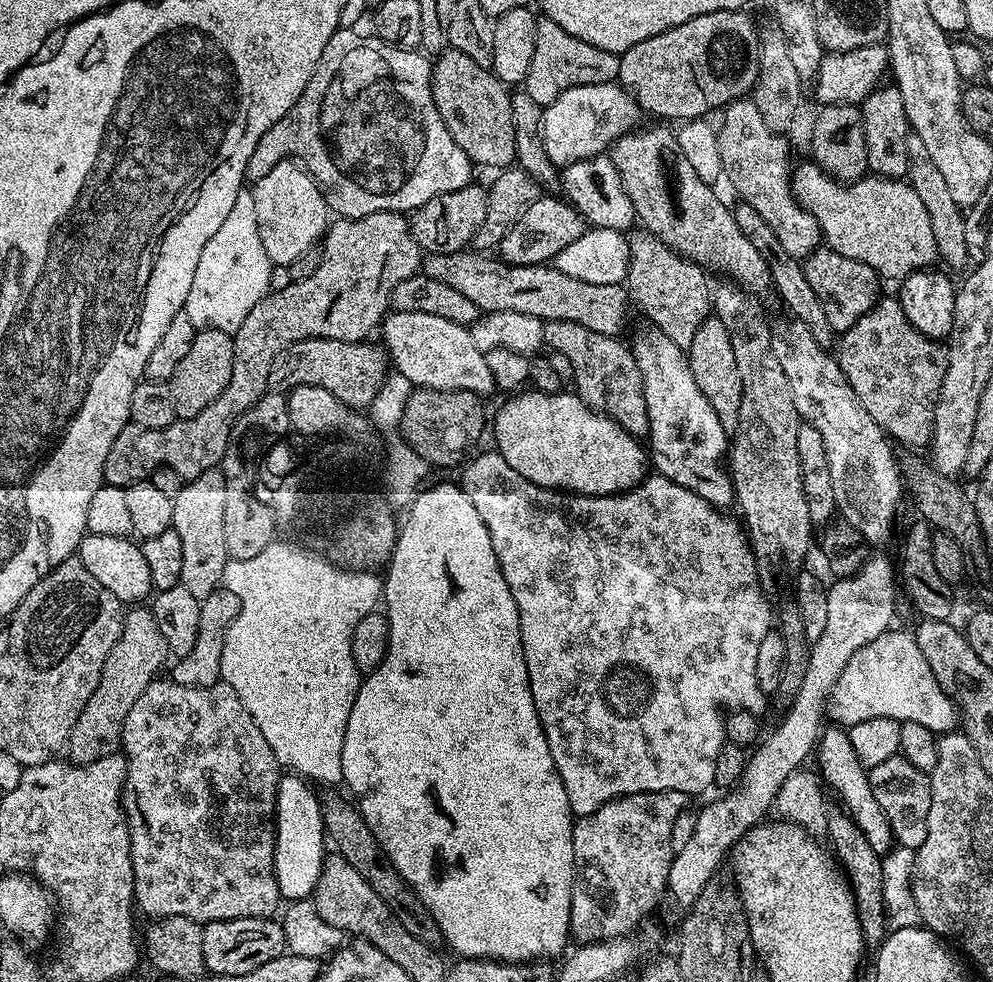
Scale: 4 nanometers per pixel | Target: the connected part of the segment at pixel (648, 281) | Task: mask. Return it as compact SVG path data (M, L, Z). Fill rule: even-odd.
M633 231L627 237L626 291L631 303L635 307L637 304L648 315L655 331L666 334L666 338L670 338L674 346L687 350L694 342L694 333L698 326L710 314L710 280L704 277L705 269L699 263L681 256L654 233L639 231Z

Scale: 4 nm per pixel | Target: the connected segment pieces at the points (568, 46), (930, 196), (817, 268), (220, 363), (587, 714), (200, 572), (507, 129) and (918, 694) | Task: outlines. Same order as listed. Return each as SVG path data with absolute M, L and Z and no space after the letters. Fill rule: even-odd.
M540 18L536 21L534 58L530 62L530 70L524 79L522 91L534 103L547 106L555 102L558 94L574 86L613 83L619 74L619 64L620 56L617 53L598 50L598 46L590 46L590 42L582 42L582 38L566 34L566 30L558 26L558 22Z
M909 131L906 138L906 154L908 155L906 179L911 184L914 194L918 194L918 198L922 198L922 206L926 206L926 214L930 214L930 230L934 230L934 242L939 259L942 264L944 260L943 267L945 269L951 270L953 273L955 273L954 271L963 273L970 264L966 250L965 213L954 202L954 197L950 195L950 190L938 170L938 165L934 163L934 158L930 158L922 138L918 138L918 134L914 131Z
M831 250L823 251L816 252L808 261L803 261L804 274L806 282L810 284L810 290L814 290L822 310L826 312L826 322L830 322L833 333L843 334L876 303L878 277L873 268L867 268L862 262Z
M202 328L197 331L194 342L190 342L190 350L166 382L179 419L194 418L194 414L200 414L210 406L210 402L214 402L214 398L218 398L218 394L222 394L222 390L226 390L226 382L230 382L230 374L234 370L232 338L232 334L222 330Z
M495 450L475 456L467 461L469 464L464 472L462 487L470 502L474 502L474 510L478 510L482 522L486 522L502 578L506 578L506 586L510 586L510 594L514 594L534 706L538 710L554 766L562 778L562 786L566 788L573 817L590 816L621 796L643 792L691 794L704 792L708 787L711 789L716 783L714 762L718 762L718 750L722 750L726 743L726 710L745 708L748 712L759 713L766 700L765 692L756 681L756 663L758 646L762 646L762 638L770 630L768 604L760 589L762 581L745 529L737 521L737 525L732 520L723 524L720 521L721 513L711 504L659 474L649 475L631 490L612 496L578 496L530 483Z
M219 467L211 468L204 472L196 480L187 481L182 490L172 497L174 506L174 518L172 519L171 531L178 534L178 542L182 542L182 574L179 584L194 598L200 601L205 600L214 591L217 591L223 585L224 571L229 562L228 551L226 550L226 486L224 485L224 475Z
M449 47L439 53L432 64L432 97L446 130L473 165L485 164L488 168L503 170L517 159L512 98L491 71L479 68L466 54Z
M889 630L883 632L874 642L866 642L862 650L850 658L846 670L838 678L838 682L828 693L826 716L829 721L840 726L851 726L858 722L866 722L870 718L894 718L901 722L918 722L918 726L926 726L926 730L937 734L948 734L958 724L958 708L953 697L947 696L938 678L934 678L934 670L930 670L930 662L922 658L922 650L918 650L916 637L911 631L896 632Z

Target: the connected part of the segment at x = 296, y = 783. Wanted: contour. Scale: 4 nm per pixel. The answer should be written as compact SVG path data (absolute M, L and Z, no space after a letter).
M295 774L281 775L276 786L276 845L272 859L272 874L276 891L288 902L309 899L315 893L316 883L324 869L326 833L320 809L321 797L315 796L312 791L313 785Z

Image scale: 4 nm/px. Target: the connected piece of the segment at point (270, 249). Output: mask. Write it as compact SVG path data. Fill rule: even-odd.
M289 158L278 162L268 174L262 174L251 185L258 236L271 263L286 266L313 251L323 241L329 227L330 209L322 190L303 164Z

